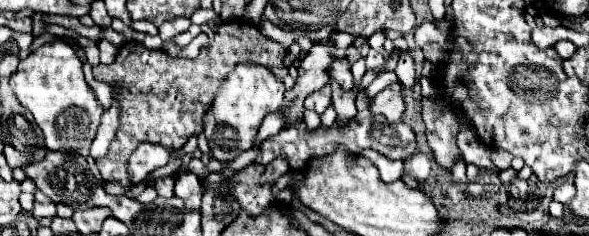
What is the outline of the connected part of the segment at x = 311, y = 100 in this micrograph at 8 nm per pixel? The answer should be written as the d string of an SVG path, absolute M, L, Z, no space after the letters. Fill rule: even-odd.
M323 86L321 90L313 92L313 94L305 100L305 106L313 108L319 116L329 108L329 104L331 104L331 86Z

